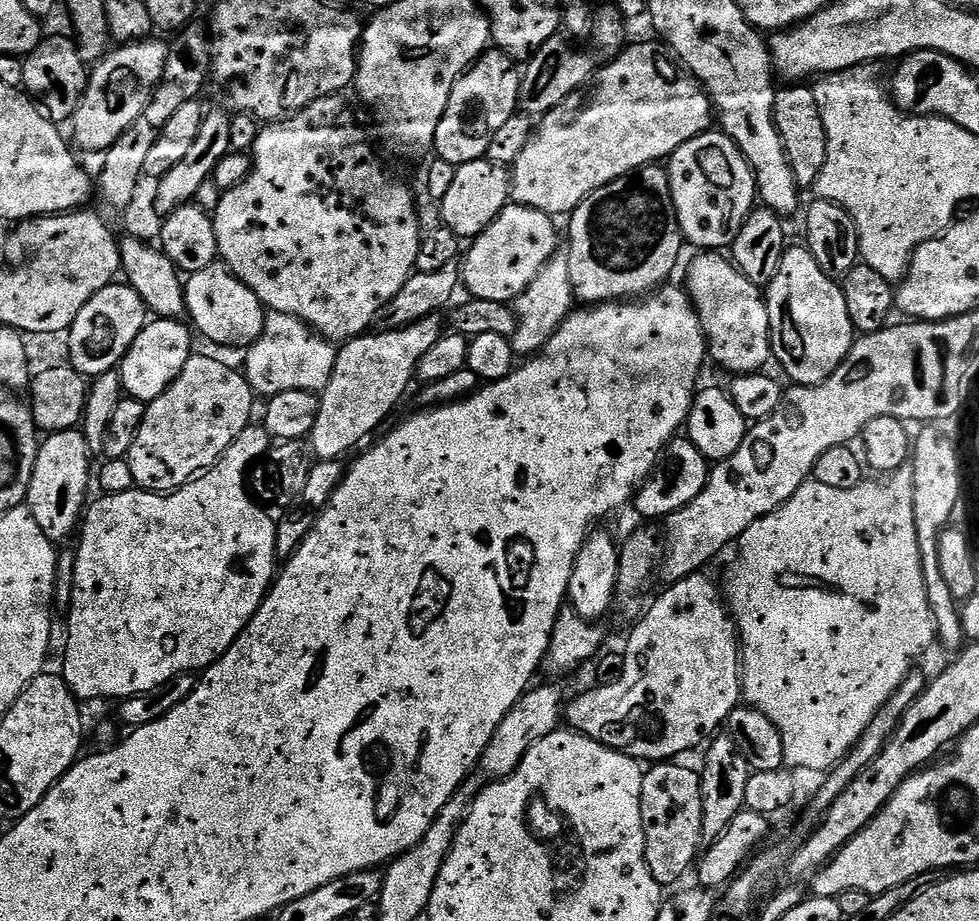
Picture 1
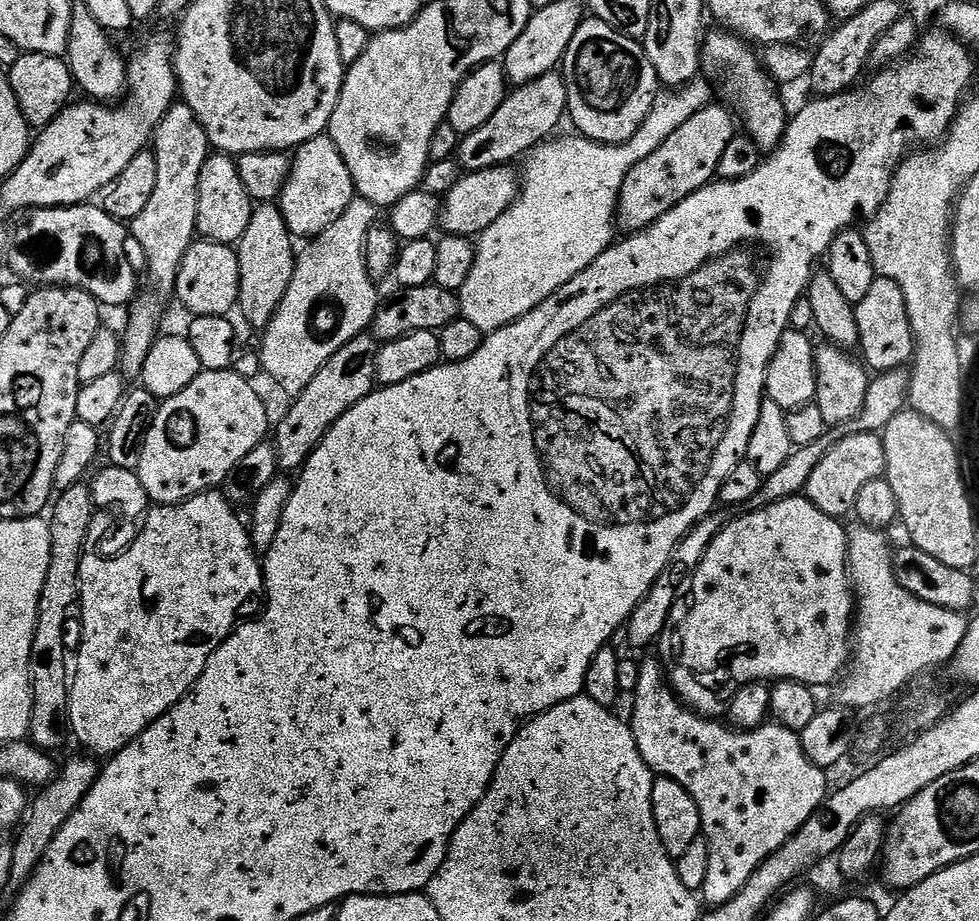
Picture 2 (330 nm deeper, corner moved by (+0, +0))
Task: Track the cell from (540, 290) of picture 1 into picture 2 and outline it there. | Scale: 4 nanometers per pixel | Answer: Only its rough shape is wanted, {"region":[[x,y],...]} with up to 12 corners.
{"region":[[657,95],[621,144],[557,135],[479,233],[461,317],[505,328],[614,243],[622,182],[713,99]]}

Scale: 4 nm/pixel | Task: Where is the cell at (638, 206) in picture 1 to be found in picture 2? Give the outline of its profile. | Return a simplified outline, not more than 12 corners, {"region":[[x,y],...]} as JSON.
{"region":[[712,102],[626,174],[615,227],[643,232],[717,179],[737,117]]}

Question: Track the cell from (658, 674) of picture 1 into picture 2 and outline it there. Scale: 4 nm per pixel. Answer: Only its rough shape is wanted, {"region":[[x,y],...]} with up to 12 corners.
{"region":[[803,494],[729,519],[658,641],[719,717],[747,684],[835,685],[848,532]]}

